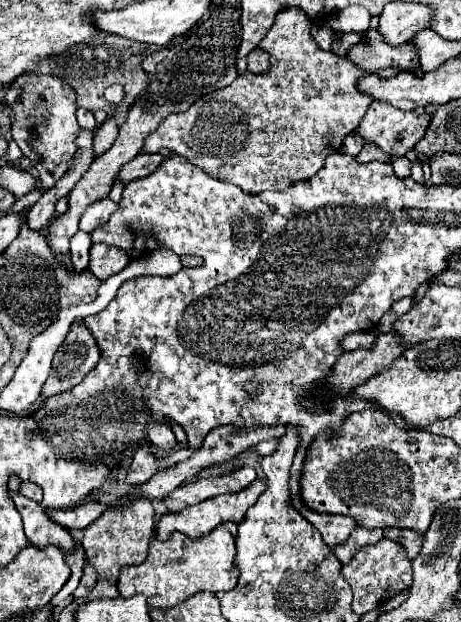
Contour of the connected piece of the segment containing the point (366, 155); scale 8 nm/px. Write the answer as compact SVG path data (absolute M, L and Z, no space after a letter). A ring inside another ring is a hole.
M366 143L362 147L362 151L356 155L356 161L358 163L370 163L370 161L382 161L382 163L392 163L392 157L390 155L384 155L384 151L380 151L380 147L372 145L372 143Z

